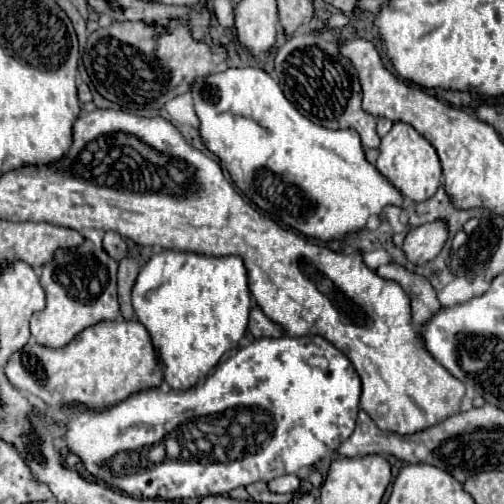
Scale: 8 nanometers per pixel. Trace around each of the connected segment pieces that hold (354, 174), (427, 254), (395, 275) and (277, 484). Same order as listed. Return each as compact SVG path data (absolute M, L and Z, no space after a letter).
M258 67L228 69L218 75L208 75L192 85L194 109L200 117L200 135L206 147L226 165L236 187L262 211L272 213L282 225L298 233L322 241L338 241L348 233L362 231L370 215L382 217L384 207L404 205L402 193L382 173L368 163L354 129L326 129L296 111L284 97L280 85Z
M444 221L420 225L406 235L402 243L402 251L410 263L424 265L440 253L446 241L446 235L448 235L448 227Z
M396 263L382 265L382 267L376 269L376 273L382 279L396 281L406 291L406 295L410 295L412 327L416 325L420 329L442 307L440 301L436 299L436 291L432 289L432 285L424 277L420 277L420 275L416 275L412 271L406 271L404 267L400 267Z
M282 475L282 477L276 477L268 483L268 489L272 493L292 493L300 487L300 479L296 475Z

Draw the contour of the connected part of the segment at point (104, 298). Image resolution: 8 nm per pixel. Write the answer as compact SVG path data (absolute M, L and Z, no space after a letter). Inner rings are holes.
M84 233L84 241L72 249L58 249L50 263L42 265L40 283L46 291L46 307L30 319L30 331L40 345L68 345L86 325L118 319L116 299L116 269L118 263L102 249L98 233Z

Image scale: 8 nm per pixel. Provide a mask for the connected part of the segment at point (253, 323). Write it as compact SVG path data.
M254 307L250 311L250 323L248 323L248 331L258 339L258 337L282 337L284 335L284 329L270 321L260 307Z

